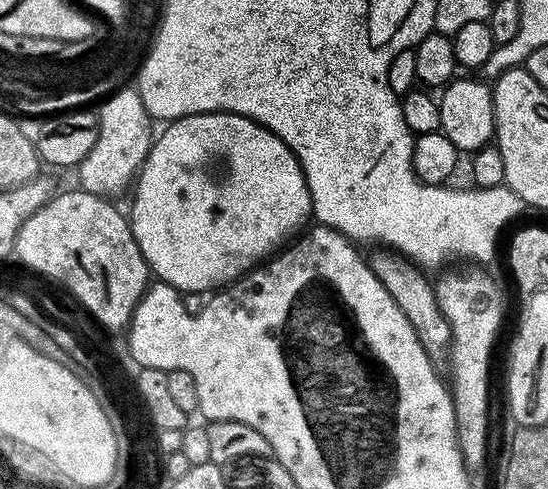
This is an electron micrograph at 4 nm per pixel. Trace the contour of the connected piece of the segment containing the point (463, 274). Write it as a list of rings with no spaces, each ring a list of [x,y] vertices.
[[[465,267],[469,269],[457,269],[454,273],[445,273],[441,278],[435,281],[435,290],[438,301],[438,306],[441,308],[443,315],[450,324],[450,329],[453,332],[452,340],[452,366],[451,374],[453,373],[453,381],[451,380],[451,392],[453,395],[453,406],[455,407],[455,423],[457,424],[457,442],[459,443],[459,451],[465,460],[465,466],[470,471],[477,471],[485,465],[485,456],[489,453],[489,360],[493,357],[493,344],[497,341],[497,332],[501,329],[501,301],[497,298],[497,289],[493,286],[493,281],[485,273],[480,273],[480,268]]]

